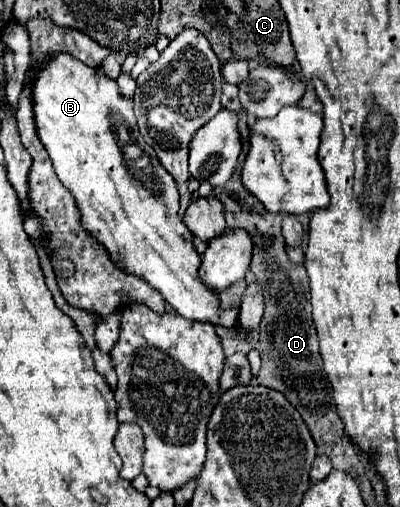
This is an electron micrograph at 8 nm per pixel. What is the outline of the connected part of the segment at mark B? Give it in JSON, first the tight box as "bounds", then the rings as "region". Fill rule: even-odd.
{"bounds":[33,54,239,330],"region":[[[57,54],[47,60],[37,72],[33,80],[33,102],[37,132],[47,154],[53,160],[55,174],[75,198],[75,204],[81,212],[81,226],[89,234],[93,234],[93,238],[109,252],[111,262],[115,262],[115,266],[119,266],[119,270],[123,270],[125,274],[139,276],[149,286],[153,286],[165,298],[165,302],[175,308],[177,314],[229,330],[237,328],[239,308],[223,310],[217,292],[205,286],[197,276],[201,256],[193,248],[193,234],[179,218],[177,184],[171,174],[163,166],[159,166],[155,152],[149,150],[145,140],[141,138],[133,114],[133,100],[125,98],[119,92],[117,82],[107,78],[101,68],[89,68],[69,54]],[[129,144],[141,150],[137,160],[147,160],[147,166],[139,166],[139,162],[131,160],[129,152],[125,152],[125,146]]]}

